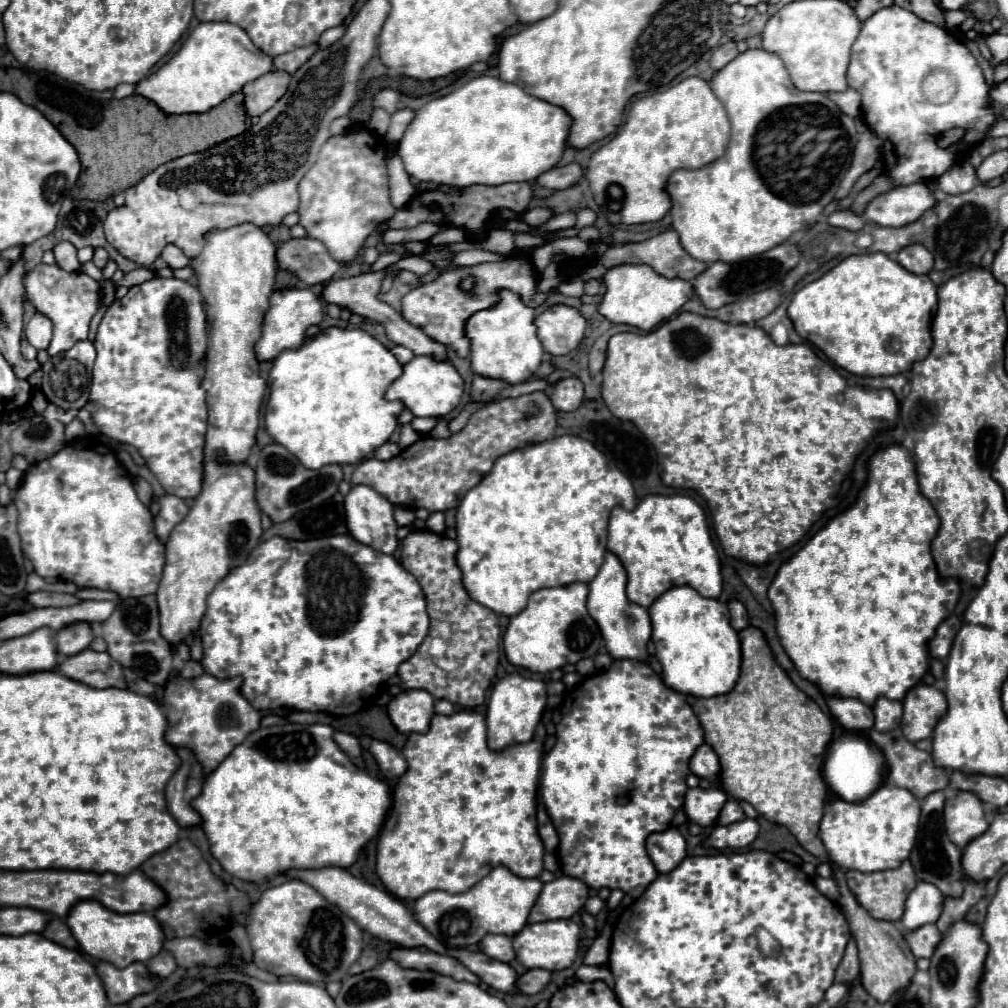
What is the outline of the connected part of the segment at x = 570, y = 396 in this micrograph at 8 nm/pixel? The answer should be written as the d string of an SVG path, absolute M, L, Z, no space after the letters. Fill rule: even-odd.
M563 378L553 386L553 394L551 394L553 406L557 410L577 410L583 402L583 382L579 378Z

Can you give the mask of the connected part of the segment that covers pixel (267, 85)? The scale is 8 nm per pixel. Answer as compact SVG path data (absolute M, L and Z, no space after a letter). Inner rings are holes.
M275 70L269 72L249 84L243 86L243 94L245 94L245 108L249 112L251 118L263 114L265 110L269 110L285 92L287 92L287 84L289 84L291 76L287 72Z

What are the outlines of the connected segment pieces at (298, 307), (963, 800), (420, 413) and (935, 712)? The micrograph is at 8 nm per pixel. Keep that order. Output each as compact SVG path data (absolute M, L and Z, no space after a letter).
M287 288L273 292L271 306L265 314L263 322L263 334L255 344L255 356L259 362L275 360L283 350L297 350L305 342L305 330L313 324L319 324L323 320L323 304L311 290L299 290L299 288Z
M959 792L955 798L949 798L945 802L943 820L947 838L951 838L951 842L955 842L959 848L965 848L989 826L983 802L979 802L979 798L975 798L971 792Z
M415 356L403 366L403 374L389 386L385 398L401 400L415 417L443 418L447 416L461 400L463 384L455 366L447 360L435 360L433 356Z
M915 686L903 700L901 730L907 740L919 742L933 734L935 724L947 714L947 698L933 686Z

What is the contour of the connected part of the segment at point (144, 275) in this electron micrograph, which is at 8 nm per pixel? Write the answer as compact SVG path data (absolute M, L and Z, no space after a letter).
M137 268L131 272L125 273L120 285L131 288L132 286L139 285L145 280L149 280L153 276L153 270L147 270L147 268Z

